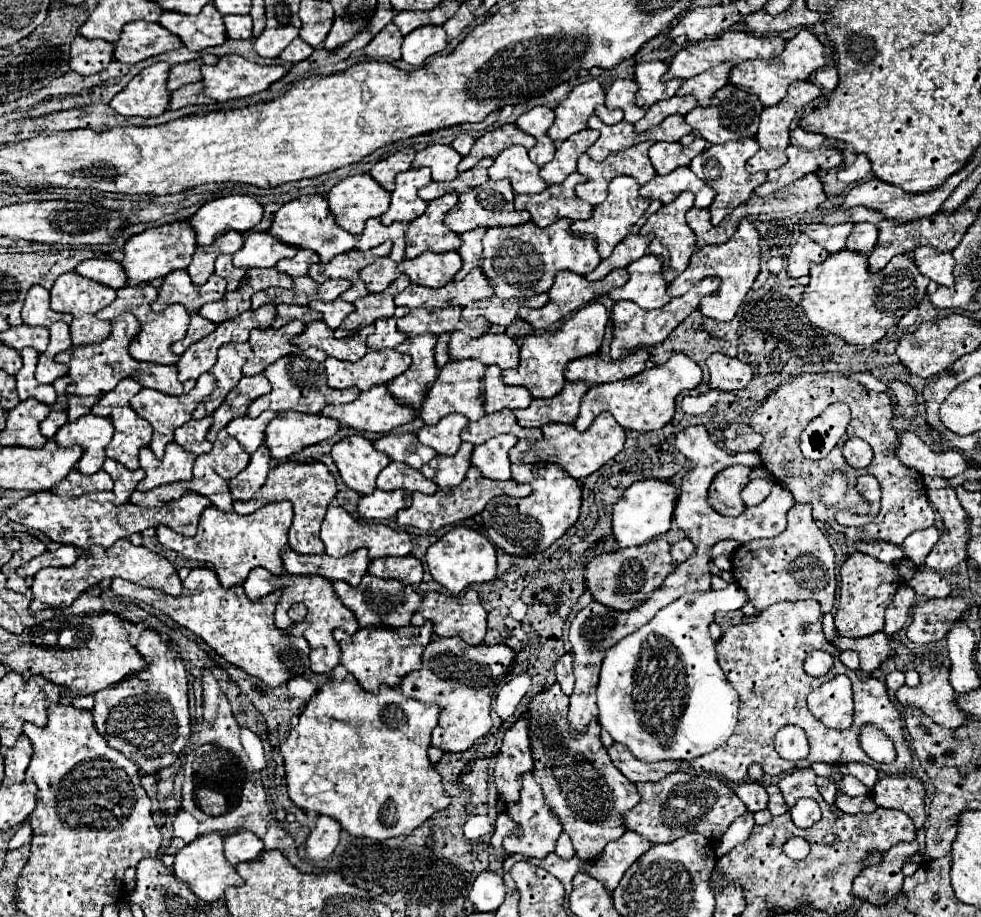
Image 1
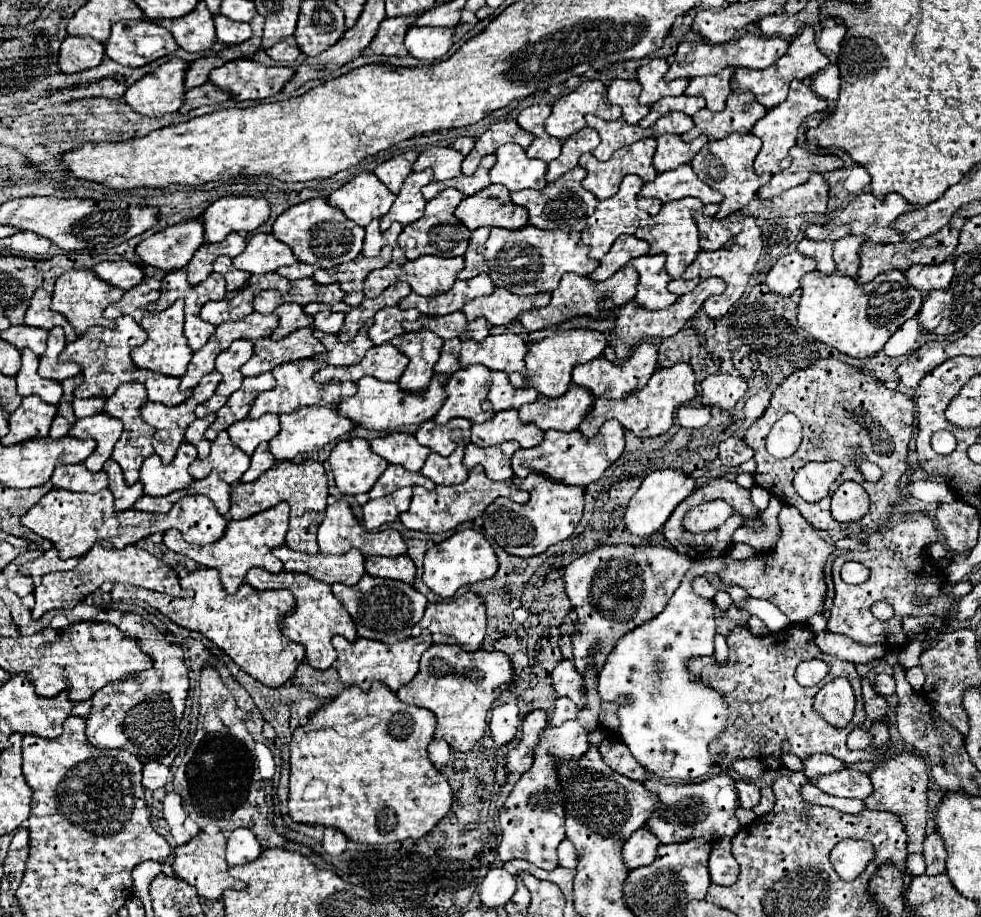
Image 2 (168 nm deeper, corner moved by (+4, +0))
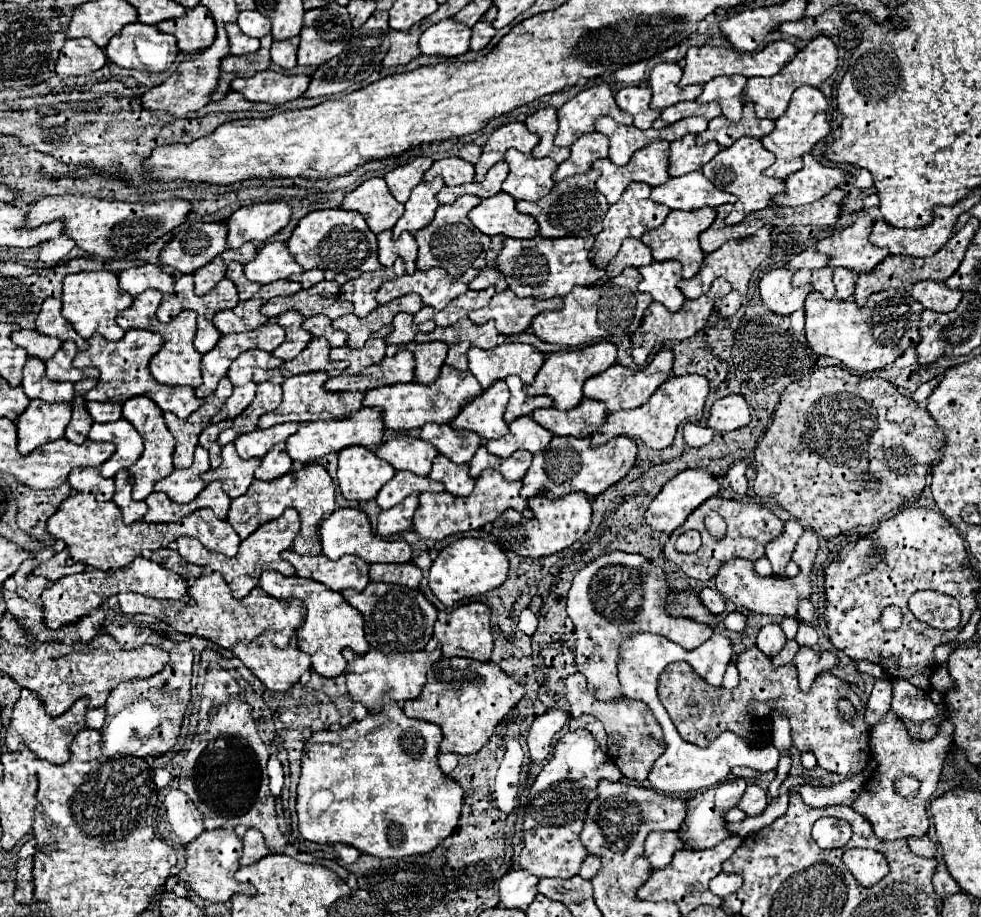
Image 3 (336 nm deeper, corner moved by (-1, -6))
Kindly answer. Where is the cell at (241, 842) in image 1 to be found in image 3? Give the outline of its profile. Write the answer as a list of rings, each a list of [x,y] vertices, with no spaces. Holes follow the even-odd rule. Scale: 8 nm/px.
[[[249,829],[243,837],[245,841],[245,847],[243,847],[243,857],[241,857],[241,865],[251,865],[259,859],[263,859],[265,855],[269,855],[271,851],[267,849],[265,845],[265,839],[263,835],[257,831],[257,829]]]

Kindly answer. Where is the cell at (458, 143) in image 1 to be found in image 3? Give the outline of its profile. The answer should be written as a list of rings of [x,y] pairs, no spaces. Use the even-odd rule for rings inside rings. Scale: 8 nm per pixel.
[[[473,143],[463,145],[463,147],[461,147],[461,151],[459,151],[459,157],[475,165],[475,163],[479,161],[479,157],[481,157],[481,147],[479,147],[479,145],[473,145]]]

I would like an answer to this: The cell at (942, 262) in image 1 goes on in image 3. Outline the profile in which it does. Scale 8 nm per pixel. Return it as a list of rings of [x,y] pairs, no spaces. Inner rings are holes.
[[[919,281],[919,283],[915,283],[911,295],[925,309],[937,311],[937,313],[949,313],[951,309],[957,307],[957,303],[961,299],[959,291],[951,291],[943,283],[935,283],[935,281]]]

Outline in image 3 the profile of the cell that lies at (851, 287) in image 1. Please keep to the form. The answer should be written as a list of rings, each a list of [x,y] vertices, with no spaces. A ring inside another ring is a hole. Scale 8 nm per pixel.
[[[905,289],[875,293],[869,297],[869,307],[863,309],[849,301],[827,301],[813,291],[805,301],[805,335],[809,347],[819,357],[833,357],[851,371],[871,373],[883,369],[885,365],[891,365],[909,347],[915,347],[921,341],[921,313],[923,305],[919,305],[919,301],[915,301]]]

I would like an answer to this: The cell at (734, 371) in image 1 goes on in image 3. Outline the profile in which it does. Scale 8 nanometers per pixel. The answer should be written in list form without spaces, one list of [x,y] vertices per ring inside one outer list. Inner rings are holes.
[[[729,395],[715,401],[707,425],[715,431],[735,431],[749,425],[749,405],[743,395]]]

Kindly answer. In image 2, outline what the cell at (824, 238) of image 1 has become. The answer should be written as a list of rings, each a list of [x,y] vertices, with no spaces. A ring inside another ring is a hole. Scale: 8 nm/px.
[[[804,237],[800,243],[798,243],[798,251],[804,253],[804,255],[810,255],[818,261],[818,271],[830,275],[834,269],[836,269],[836,263],[832,259],[832,251],[834,251],[834,241],[816,241],[816,239],[808,239]]]

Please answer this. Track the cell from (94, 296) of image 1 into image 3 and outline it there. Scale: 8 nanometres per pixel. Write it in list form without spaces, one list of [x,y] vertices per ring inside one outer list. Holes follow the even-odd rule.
[[[81,271],[67,275],[63,279],[63,317],[73,325],[73,329],[83,337],[89,339],[93,333],[103,335],[107,341],[119,341],[125,331],[115,323],[115,317],[133,303],[133,297],[125,297],[117,273],[111,271]]]

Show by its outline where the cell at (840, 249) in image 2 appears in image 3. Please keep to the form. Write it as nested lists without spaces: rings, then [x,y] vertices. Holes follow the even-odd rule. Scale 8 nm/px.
[[[835,269],[833,273],[833,283],[835,283],[835,299],[839,301],[849,301],[853,297],[853,287],[855,287],[855,279],[851,277],[851,273],[847,273],[847,269]]]

